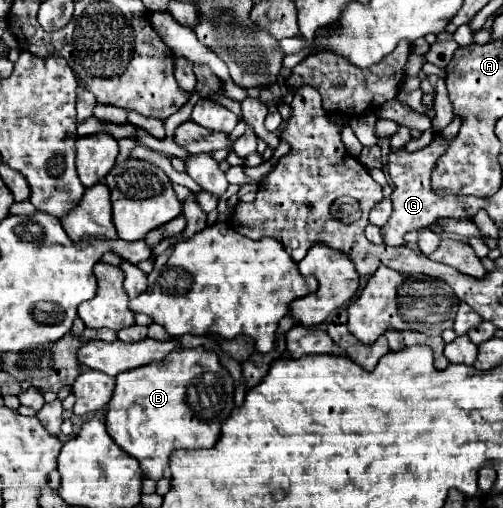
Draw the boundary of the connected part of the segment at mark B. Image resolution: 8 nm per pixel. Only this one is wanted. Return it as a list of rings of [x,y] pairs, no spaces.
[[[177,348],[165,360],[157,364],[147,364],[145,368],[133,368],[129,372],[121,372],[117,376],[113,400],[107,404],[107,432],[123,448],[129,456],[137,458],[143,474],[147,478],[159,480],[163,476],[163,468],[169,464],[169,454],[173,450],[197,450],[197,448],[213,448],[221,424],[227,420],[233,404],[235,380],[223,368],[219,356],[207,348]]]

